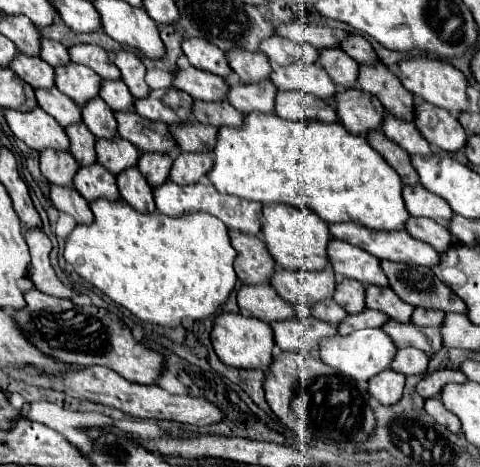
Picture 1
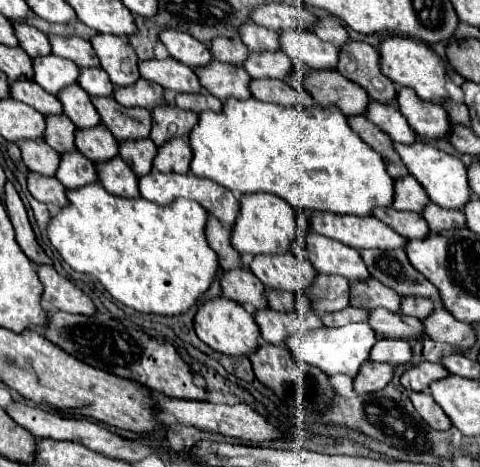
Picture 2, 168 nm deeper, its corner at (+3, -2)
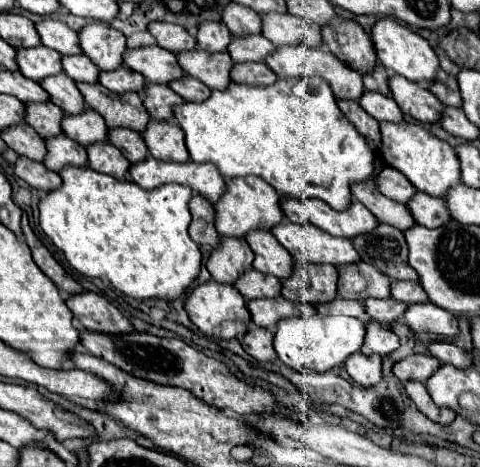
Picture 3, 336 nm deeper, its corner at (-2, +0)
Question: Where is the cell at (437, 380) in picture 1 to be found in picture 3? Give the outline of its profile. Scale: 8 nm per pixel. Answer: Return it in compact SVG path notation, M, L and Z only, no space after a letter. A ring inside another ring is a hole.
M409 355L403 361L393 365L393 373L403 383L411 381L411 379L425 383L439 367L441 367L441 363L433 355Z

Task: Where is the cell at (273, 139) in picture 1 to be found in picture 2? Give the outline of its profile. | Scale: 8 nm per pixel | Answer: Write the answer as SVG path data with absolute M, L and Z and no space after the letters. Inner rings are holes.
M254 97L246 99L246 101L238 101L238 99L226 99L222 101L222 113L198 113L198 121L190 131L190 149L192 149L192 163L190 163L190 171L198 177L208 177L212 181L216 181L218 185L236 191L240 195L246 193L274 193L278 197L282 197L284 201L288 201L290 205L294 205L296 209L320 209L320 211L332 211L332 213L340 213L340 215L370 215L372 209L376 205L390 205L392 197L394 197L394 179L386 173L386 167L382 165L382 157L378 157L378 153L374 153L374 149L370 149L348 125L346 117L334 109L334 105L328 105L326 109L322 109L322 105L314 103L310 109L304 109L302 105L294 105L294 107L282 107L278 103L264 103L258 101Z

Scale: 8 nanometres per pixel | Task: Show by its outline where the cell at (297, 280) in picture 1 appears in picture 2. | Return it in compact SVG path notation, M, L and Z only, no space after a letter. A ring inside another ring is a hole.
M292 253L254 255L250 269L266 287L292 293L308 287L316 275L312 265L298 261Z

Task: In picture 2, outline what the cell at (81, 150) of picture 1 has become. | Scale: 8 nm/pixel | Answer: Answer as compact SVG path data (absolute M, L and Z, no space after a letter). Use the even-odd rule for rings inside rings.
M62 113L62 115L46 115L46 129L44 129L44 141L56 149L58 153L66 153L70 149L76 149L74 145L74 123Z

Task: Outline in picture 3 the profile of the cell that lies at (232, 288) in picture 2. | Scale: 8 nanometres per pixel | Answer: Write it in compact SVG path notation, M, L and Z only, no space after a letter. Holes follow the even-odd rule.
M223 239L221 247L211 251L207 269L217 283L235 285L237 279L253 267L253 251L245 239Z

